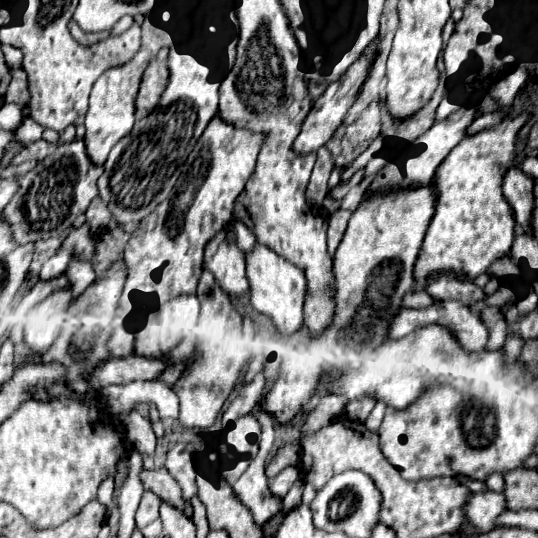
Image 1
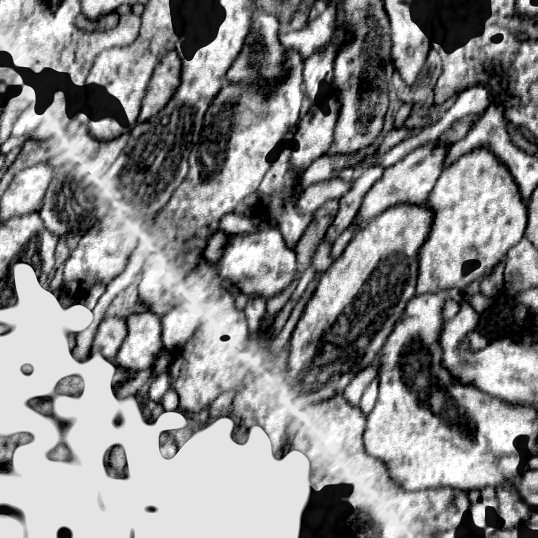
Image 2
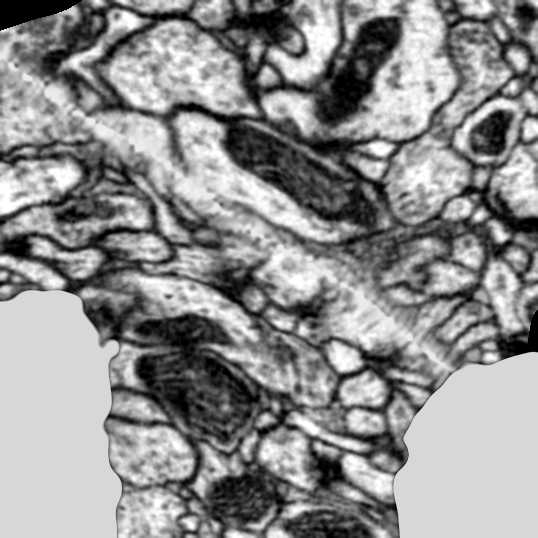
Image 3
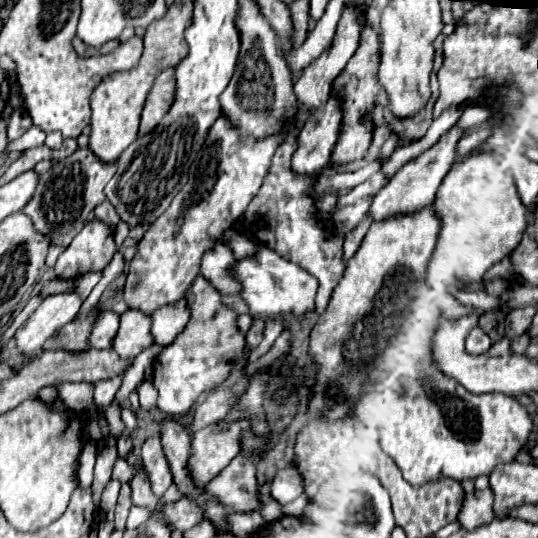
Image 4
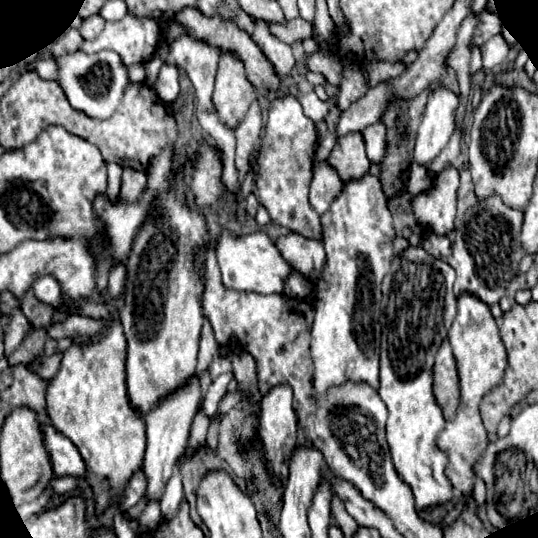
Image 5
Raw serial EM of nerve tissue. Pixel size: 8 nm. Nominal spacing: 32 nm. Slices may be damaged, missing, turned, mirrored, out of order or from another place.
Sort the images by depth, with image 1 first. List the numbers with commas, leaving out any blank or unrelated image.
1, 5, 4, 3, 2

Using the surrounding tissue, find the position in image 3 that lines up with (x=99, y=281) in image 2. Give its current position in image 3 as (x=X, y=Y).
(x=311, y=450)

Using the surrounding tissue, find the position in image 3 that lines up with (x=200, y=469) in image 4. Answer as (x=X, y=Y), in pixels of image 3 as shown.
(x=458, y=279)

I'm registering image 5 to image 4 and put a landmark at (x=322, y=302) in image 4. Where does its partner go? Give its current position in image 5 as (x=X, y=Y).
(x=214, y=265)

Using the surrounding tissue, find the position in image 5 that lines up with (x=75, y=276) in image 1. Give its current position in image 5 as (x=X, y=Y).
(x=424, y=181)

